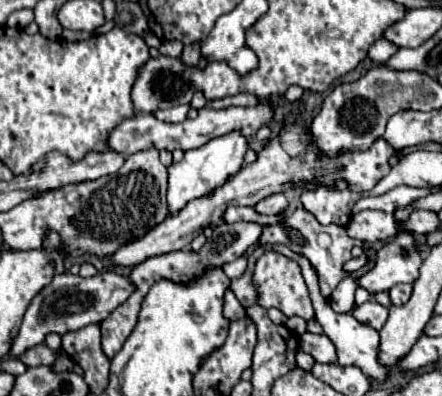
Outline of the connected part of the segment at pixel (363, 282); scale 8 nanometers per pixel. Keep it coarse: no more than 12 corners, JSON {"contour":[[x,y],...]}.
{"contour":[[399,230],[359,286],[373,294],[419,278],[415,236]]}

